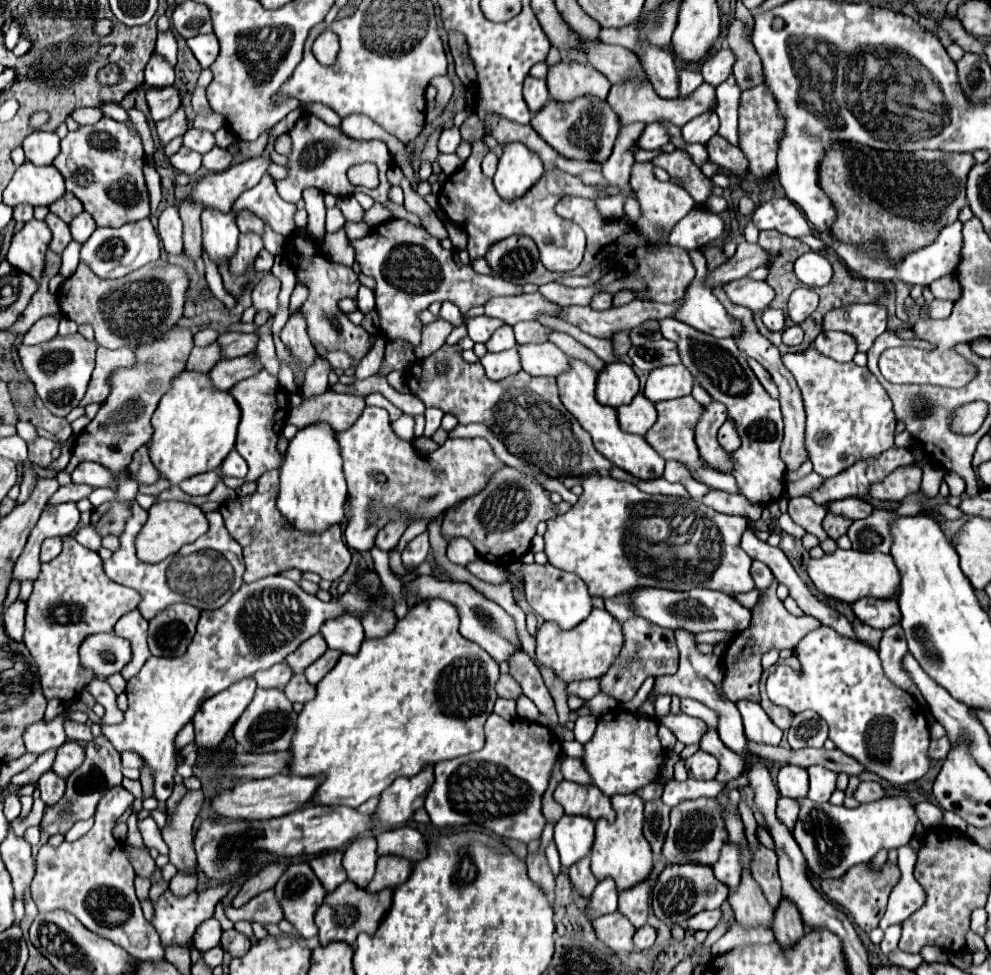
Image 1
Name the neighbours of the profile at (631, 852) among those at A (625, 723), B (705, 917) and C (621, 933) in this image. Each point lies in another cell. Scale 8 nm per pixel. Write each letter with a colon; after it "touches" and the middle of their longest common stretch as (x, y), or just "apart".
A: touches (622, 794)
B: apart
C: apart

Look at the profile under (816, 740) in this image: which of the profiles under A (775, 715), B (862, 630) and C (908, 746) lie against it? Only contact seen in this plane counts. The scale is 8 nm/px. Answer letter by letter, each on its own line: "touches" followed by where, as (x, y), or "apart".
A: touches (791, 724)
B: apart
C: touches (819, 715)

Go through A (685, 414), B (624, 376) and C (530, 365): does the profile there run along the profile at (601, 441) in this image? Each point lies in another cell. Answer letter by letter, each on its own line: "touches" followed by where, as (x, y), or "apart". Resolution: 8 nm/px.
A: touches (653, 448)
B: touches (595, 396)
C: touches (564, 369)

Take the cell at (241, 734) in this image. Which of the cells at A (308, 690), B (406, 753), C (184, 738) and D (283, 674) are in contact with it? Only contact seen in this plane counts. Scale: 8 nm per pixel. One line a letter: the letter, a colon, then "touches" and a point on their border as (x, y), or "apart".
A: touches (287, 696)
B: touches (293, 732)
C: apart
D: touches (269, 688)

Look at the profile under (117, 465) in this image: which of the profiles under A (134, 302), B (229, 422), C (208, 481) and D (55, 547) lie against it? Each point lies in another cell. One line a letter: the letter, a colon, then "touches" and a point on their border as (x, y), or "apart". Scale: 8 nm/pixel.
A: touches (158, 337)
B: touches (159, 402)
C: apart
D: apart

